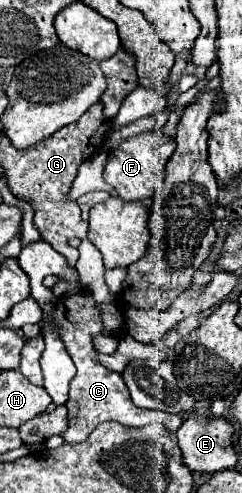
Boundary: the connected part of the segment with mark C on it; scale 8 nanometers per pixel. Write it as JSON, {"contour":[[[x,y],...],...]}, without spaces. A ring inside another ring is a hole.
{"contour":[[[87,291],[65,297],[55,307],[55,311],[51,313],[51,319],[53,319],[55,331],[59,333],[61,341],[69,349],[71,359],[77,367],[77,373],[71,379],[71,385],[69,385],[69,401],[67,401],[69,429],[65,431],[65,443],[85,441],[85,437],[89,437],[89,433],[103,421],[117,421],[125,427],[143,427],[143,425],[149,425],[153,421],[159,421],[159,423],[167,425],[167,429],[171,433],[175,433],[179,429],[179,425],[181,425],[179,415],[169,415],[169,413],[163,413],[163,411],[135,407],[131,397],[129,397],[129,391],[127,391],[127,387],[121,379],[121,375],[101,367],[95,361],[97,351],[93,349],[91,339],[101,333],[103,323],[101,323],[101,317],[99,317],[99,305],[95,303],[95,299]]]}

